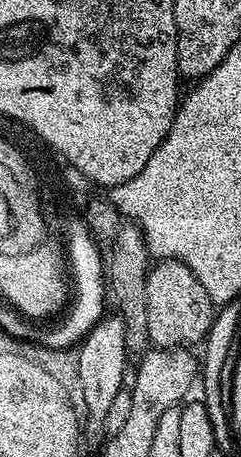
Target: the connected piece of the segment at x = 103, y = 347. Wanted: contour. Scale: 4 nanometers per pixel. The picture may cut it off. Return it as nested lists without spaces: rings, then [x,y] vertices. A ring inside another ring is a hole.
[[[118,315],[100,317],[78,346],[79,358],[75,361],[75,373],[79,376],[79,397],[83,400],[83,409],[87,412],[85,433],[91,437],[102,438],[105,433],[104,421],[109,407],[120,390],[124,388],[123,372],[127,369],[129,354],[125,347],[125,323]]]

